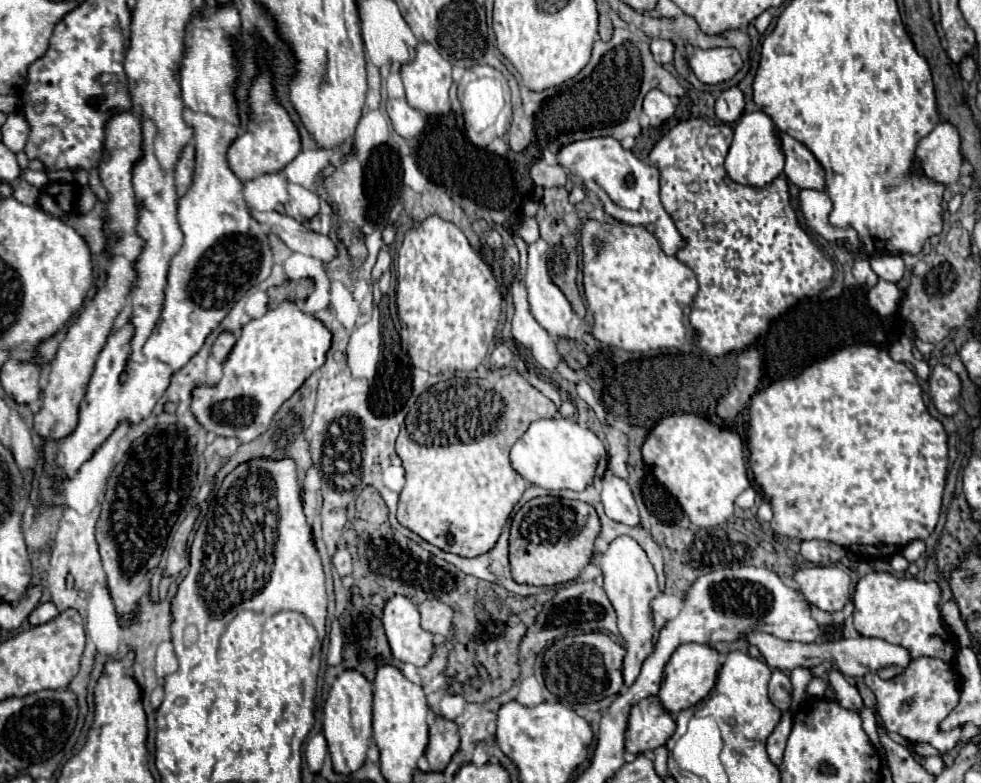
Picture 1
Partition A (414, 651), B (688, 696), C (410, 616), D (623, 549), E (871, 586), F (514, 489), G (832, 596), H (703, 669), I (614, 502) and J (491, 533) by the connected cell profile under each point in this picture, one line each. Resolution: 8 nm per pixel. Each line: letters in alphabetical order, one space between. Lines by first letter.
A C
B H
D
E
F J
G
I

